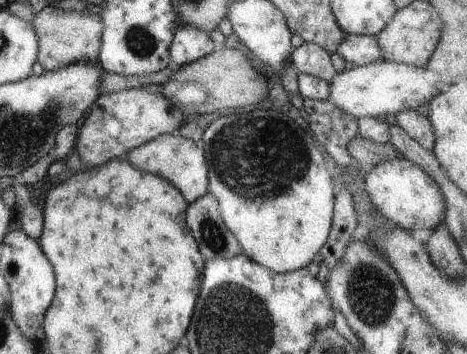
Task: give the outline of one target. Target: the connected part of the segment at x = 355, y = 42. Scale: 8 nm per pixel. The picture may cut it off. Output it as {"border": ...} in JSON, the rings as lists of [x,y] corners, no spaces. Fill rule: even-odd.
{"border":[[[347,35],[338,46],[337,53],[357,67],[379,62],[382,61],[382,54],[376,40],[377,36]]]}

